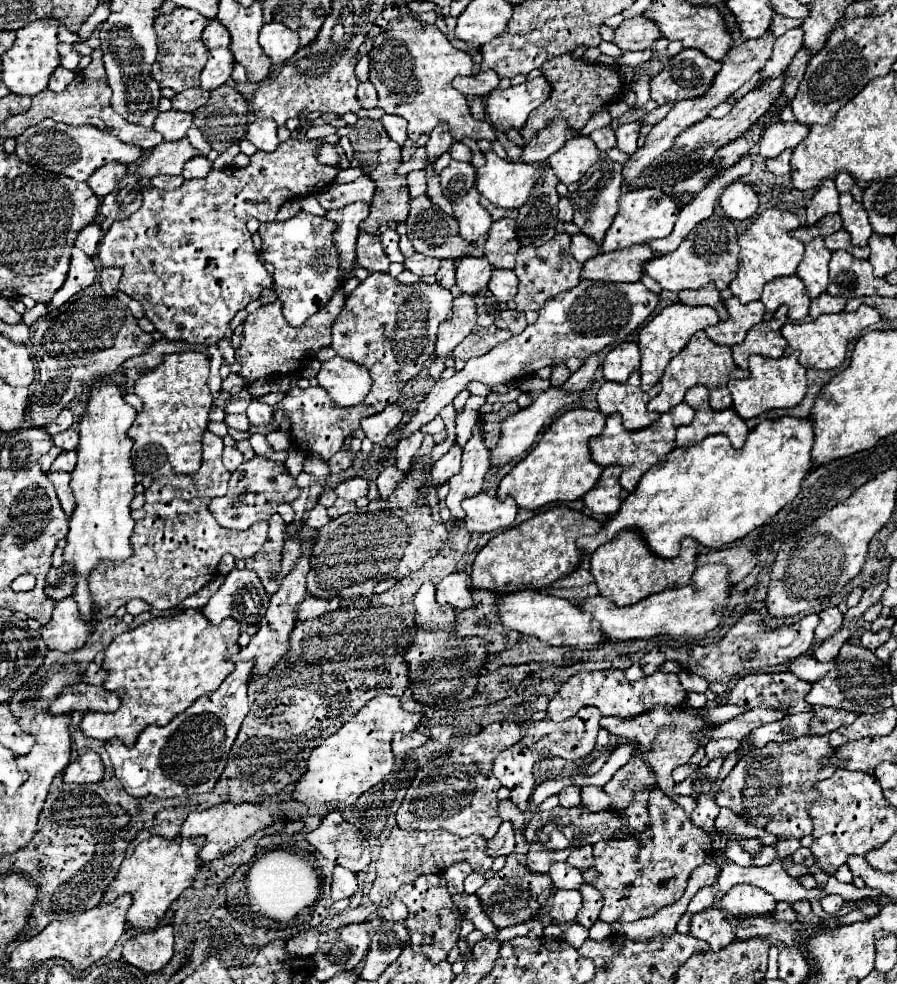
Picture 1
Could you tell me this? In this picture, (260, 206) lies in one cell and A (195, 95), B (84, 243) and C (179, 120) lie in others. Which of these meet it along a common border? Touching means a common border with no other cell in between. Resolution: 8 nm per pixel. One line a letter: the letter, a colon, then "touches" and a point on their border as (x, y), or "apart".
A: apart
B: touches (98, 244)
C: apart

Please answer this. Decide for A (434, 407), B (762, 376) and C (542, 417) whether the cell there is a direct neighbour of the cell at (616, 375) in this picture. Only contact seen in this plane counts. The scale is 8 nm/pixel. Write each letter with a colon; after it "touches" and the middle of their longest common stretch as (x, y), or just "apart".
A: touches (613, 345)
B: apart
C: apart

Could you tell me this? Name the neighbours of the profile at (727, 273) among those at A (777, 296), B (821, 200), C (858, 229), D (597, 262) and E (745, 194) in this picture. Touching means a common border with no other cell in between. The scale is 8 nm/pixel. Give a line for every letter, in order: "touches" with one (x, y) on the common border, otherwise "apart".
A: apart
B: apart
C: apart
D: touches (646, 262)
E: touches (725, 215)

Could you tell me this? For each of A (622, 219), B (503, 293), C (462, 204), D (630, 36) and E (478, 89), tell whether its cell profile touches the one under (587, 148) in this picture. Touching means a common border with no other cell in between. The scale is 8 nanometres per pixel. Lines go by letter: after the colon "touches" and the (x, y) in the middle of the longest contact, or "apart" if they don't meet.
A: apart
B: apart
C: apart
D: apart
E: apart

